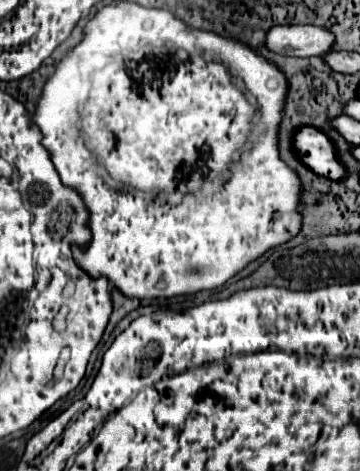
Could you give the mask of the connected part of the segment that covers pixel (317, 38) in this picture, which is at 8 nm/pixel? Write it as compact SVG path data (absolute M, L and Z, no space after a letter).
M273 26L267 34L269 50L283 56L325 56L331 52L335 36L321 26Z

